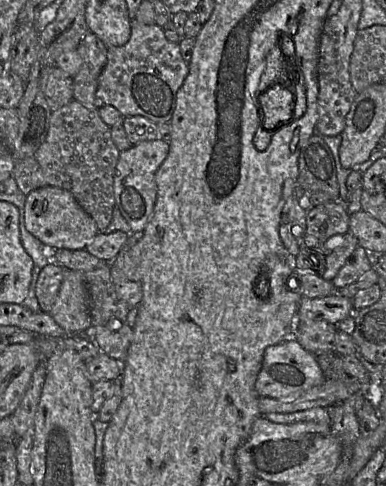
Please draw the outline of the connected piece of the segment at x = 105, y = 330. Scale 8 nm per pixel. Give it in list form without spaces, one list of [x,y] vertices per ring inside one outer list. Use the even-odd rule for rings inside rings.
[[[110,320],[106,325],[89,327],[86,334],[93,339],[101,352],[124,362],[133,339],[133,329],[127,323]]]

